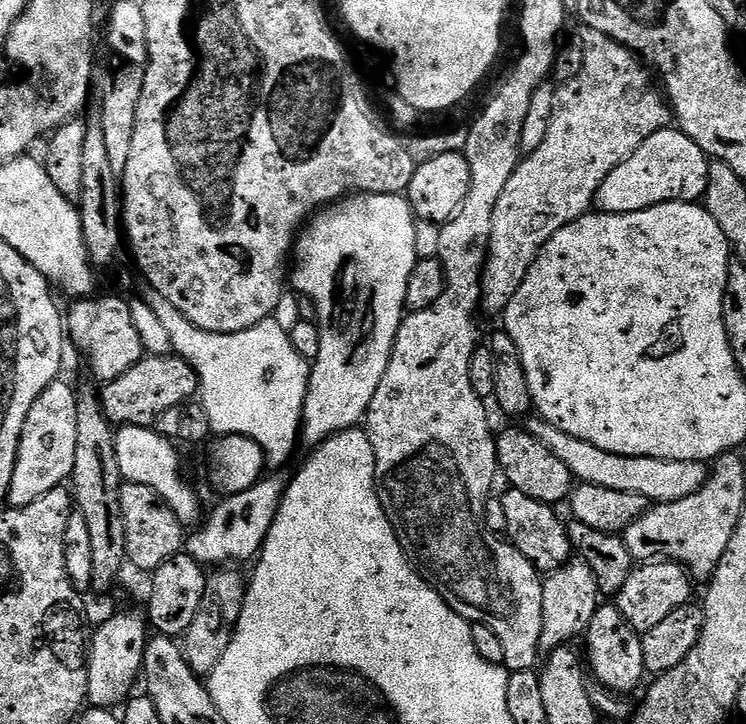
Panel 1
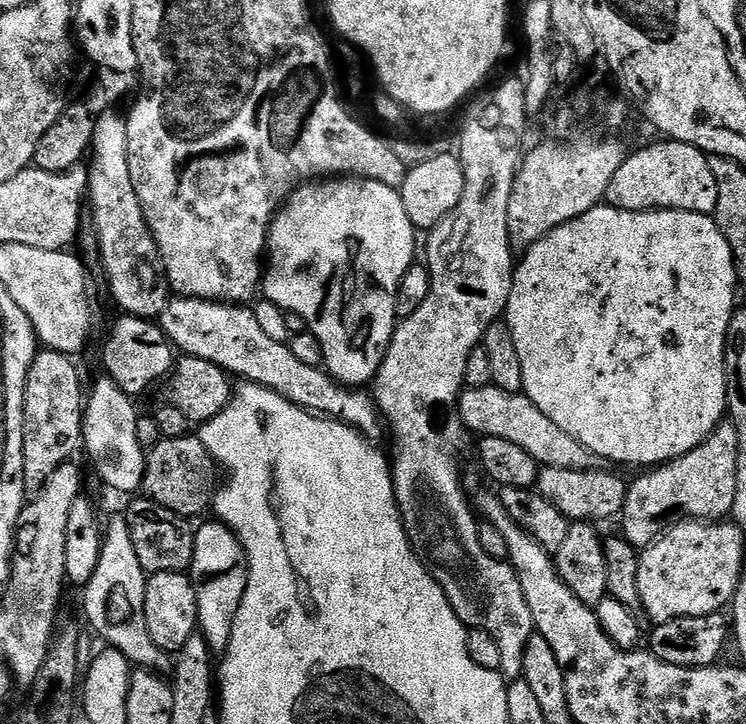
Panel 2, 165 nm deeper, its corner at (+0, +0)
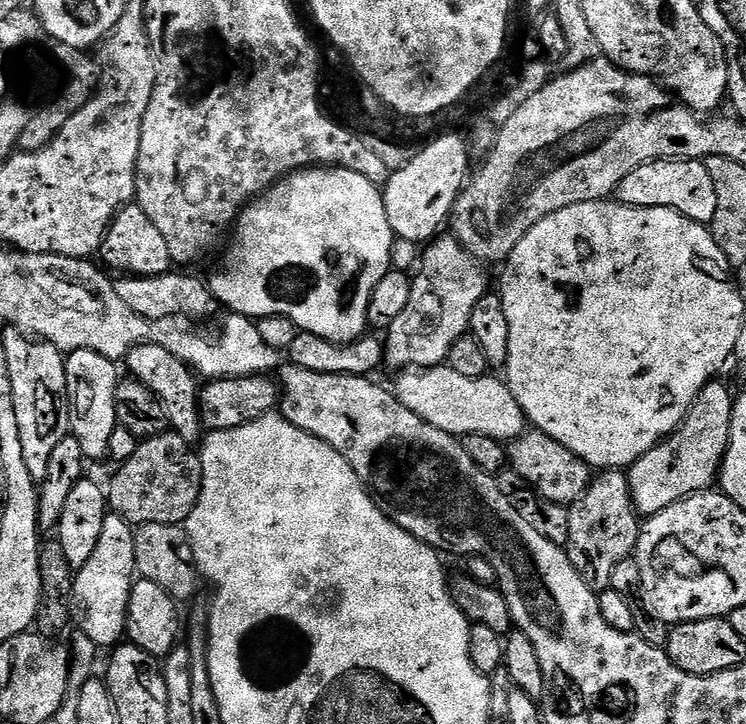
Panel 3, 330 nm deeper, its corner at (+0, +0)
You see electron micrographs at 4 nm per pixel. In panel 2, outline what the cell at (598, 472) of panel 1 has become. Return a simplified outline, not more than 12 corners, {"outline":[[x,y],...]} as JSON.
{"outline":[[461,391],[469,433],[506,438],[545,468],[586,470],[598,457],[523,392]]}

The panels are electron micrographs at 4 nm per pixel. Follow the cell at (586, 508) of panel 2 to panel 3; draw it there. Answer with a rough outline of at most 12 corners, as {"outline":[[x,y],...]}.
{"outline":[[525,431],[508,463],[542,498],[570,506],[593,469],[562,442]]}

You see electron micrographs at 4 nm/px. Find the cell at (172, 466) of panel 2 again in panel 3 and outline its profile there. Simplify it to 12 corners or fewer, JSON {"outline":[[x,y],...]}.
{"outline":[[177,432],[141,440],[107,485],[133,526],[179,524],[202,490]]}

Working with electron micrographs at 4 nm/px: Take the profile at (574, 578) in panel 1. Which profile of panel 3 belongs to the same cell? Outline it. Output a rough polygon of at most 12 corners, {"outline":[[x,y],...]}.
{"outline":[[604,470],[568,508],[566,551],[582,582],[609,591],[642,517],[627,475]]}

